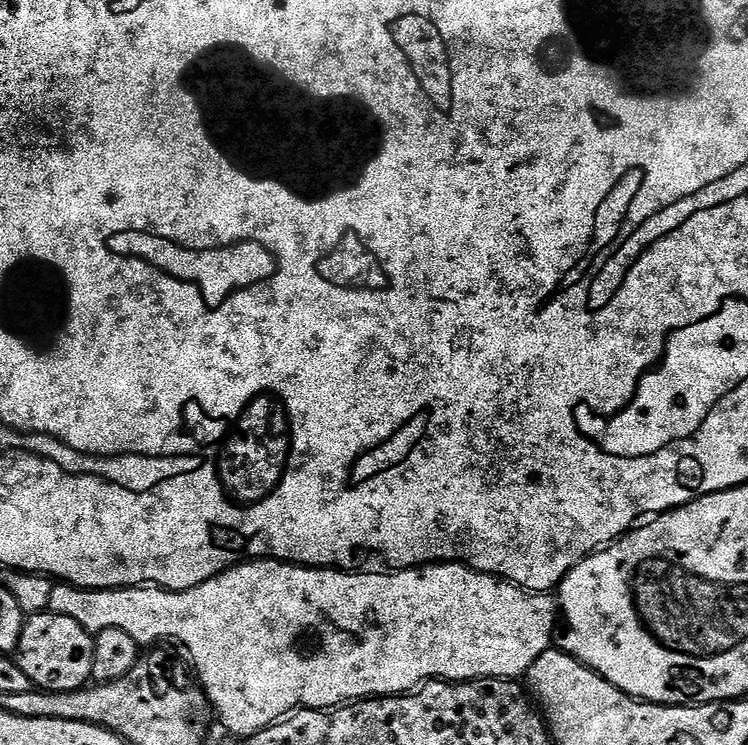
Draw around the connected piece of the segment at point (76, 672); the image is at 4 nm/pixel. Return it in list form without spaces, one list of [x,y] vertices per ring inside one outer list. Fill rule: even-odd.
[[[37,612],[24,621],[20,635],[18,662],[37,689],[45,692],[73,692],[92,680],[94,670],[94,636],[74,618],[53,612]]]

